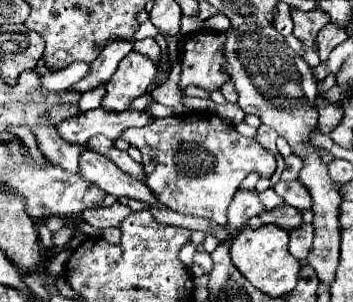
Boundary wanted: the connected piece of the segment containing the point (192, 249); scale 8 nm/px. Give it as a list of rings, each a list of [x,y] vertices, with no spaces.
[[[192,242],[187,243],[179,252],[179,259],[185,265],[185,267],[190,268],[193,265],[193,257],[196,253],[196,245]]]

